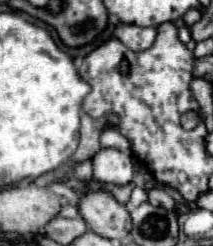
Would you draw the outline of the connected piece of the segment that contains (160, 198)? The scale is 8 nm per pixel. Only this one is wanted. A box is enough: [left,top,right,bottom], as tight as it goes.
[148,188,176,212]

